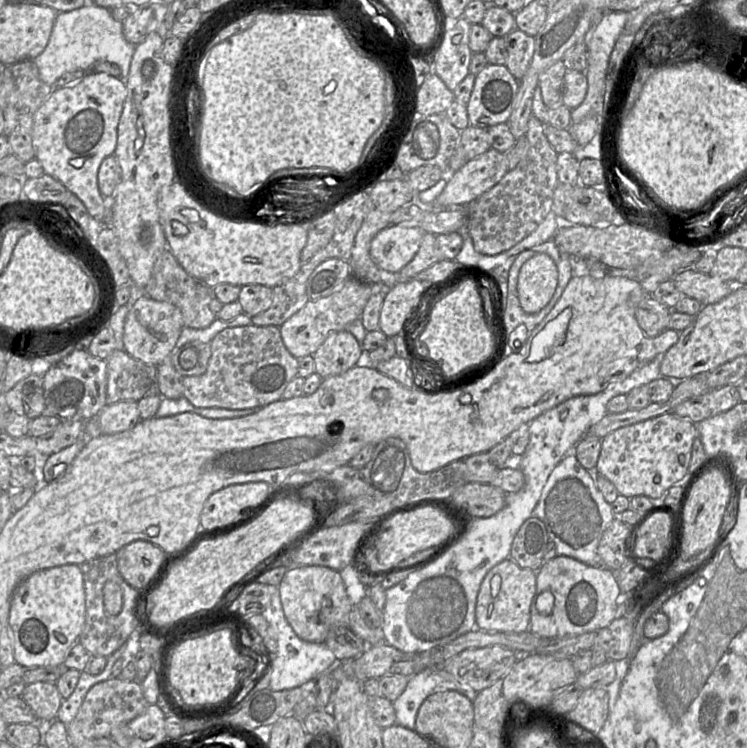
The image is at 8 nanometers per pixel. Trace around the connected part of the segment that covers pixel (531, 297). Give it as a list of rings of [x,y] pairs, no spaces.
[[[536,253],[521,267],[517,296],[527,314],[540,312],[553,297],[558,285],[558,270],[554,260],[545,253]]]

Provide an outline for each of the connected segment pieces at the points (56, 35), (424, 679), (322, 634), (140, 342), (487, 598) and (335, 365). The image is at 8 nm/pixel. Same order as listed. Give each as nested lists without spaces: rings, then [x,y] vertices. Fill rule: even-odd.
[[[89,1],[79,9],[58,13],[45,50],[33,62],[41,81],[51,87],[64,73],[91,69],[97,61],[117,64],[121,69],[121,78],[126,80],[135,47],[125,39],[123,24],[112,17],[111,10]]]
[[[424,669],[409,678],[404,692],[393,702],[396,725],[415,730],[416,717],[424,700],[435,693],[453,690],[472,702],[477,692],[466,684],[460,684],[444,670]]]
[[[291,566],[279,590],[285,617],[302,640],[323,643],[332,628],[349,627],[354,605],[339,571],[325,566]]]
[[[142,295],[127,313],[124,322],[124,350],[133,358],[157,366],[169,358],[184,327],[181,311],[175,305]]]
[[[506,558],[484,577],[476,602],[476,628],[483,631],[520,633],[530,628],[530,608],[536,592],[536,572]]]
[[[346,329],[334,331],[312,355],[315,372],[322,379],[336,376],[356,366],[362,355],[362,345]]]

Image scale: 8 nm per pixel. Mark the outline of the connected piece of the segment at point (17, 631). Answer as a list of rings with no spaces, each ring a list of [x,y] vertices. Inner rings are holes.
[[[65,564],[34,572],[18,586],[11,601],[9,625],[13,631],[15,662],[25,668],[63,666],[73,645],[79,641],[86,620],[86,594],[82,569]]]

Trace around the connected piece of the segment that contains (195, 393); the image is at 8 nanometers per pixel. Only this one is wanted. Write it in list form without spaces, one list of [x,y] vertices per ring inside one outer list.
[[[248,326],[226,328],[210,342],[211,357],[206,371],[199,376],[182,379],[183,396],[195,407],[242,410],[263,407],[282,399],[287,384],[298,375],[298,359],[285,347],[277,326]]]

